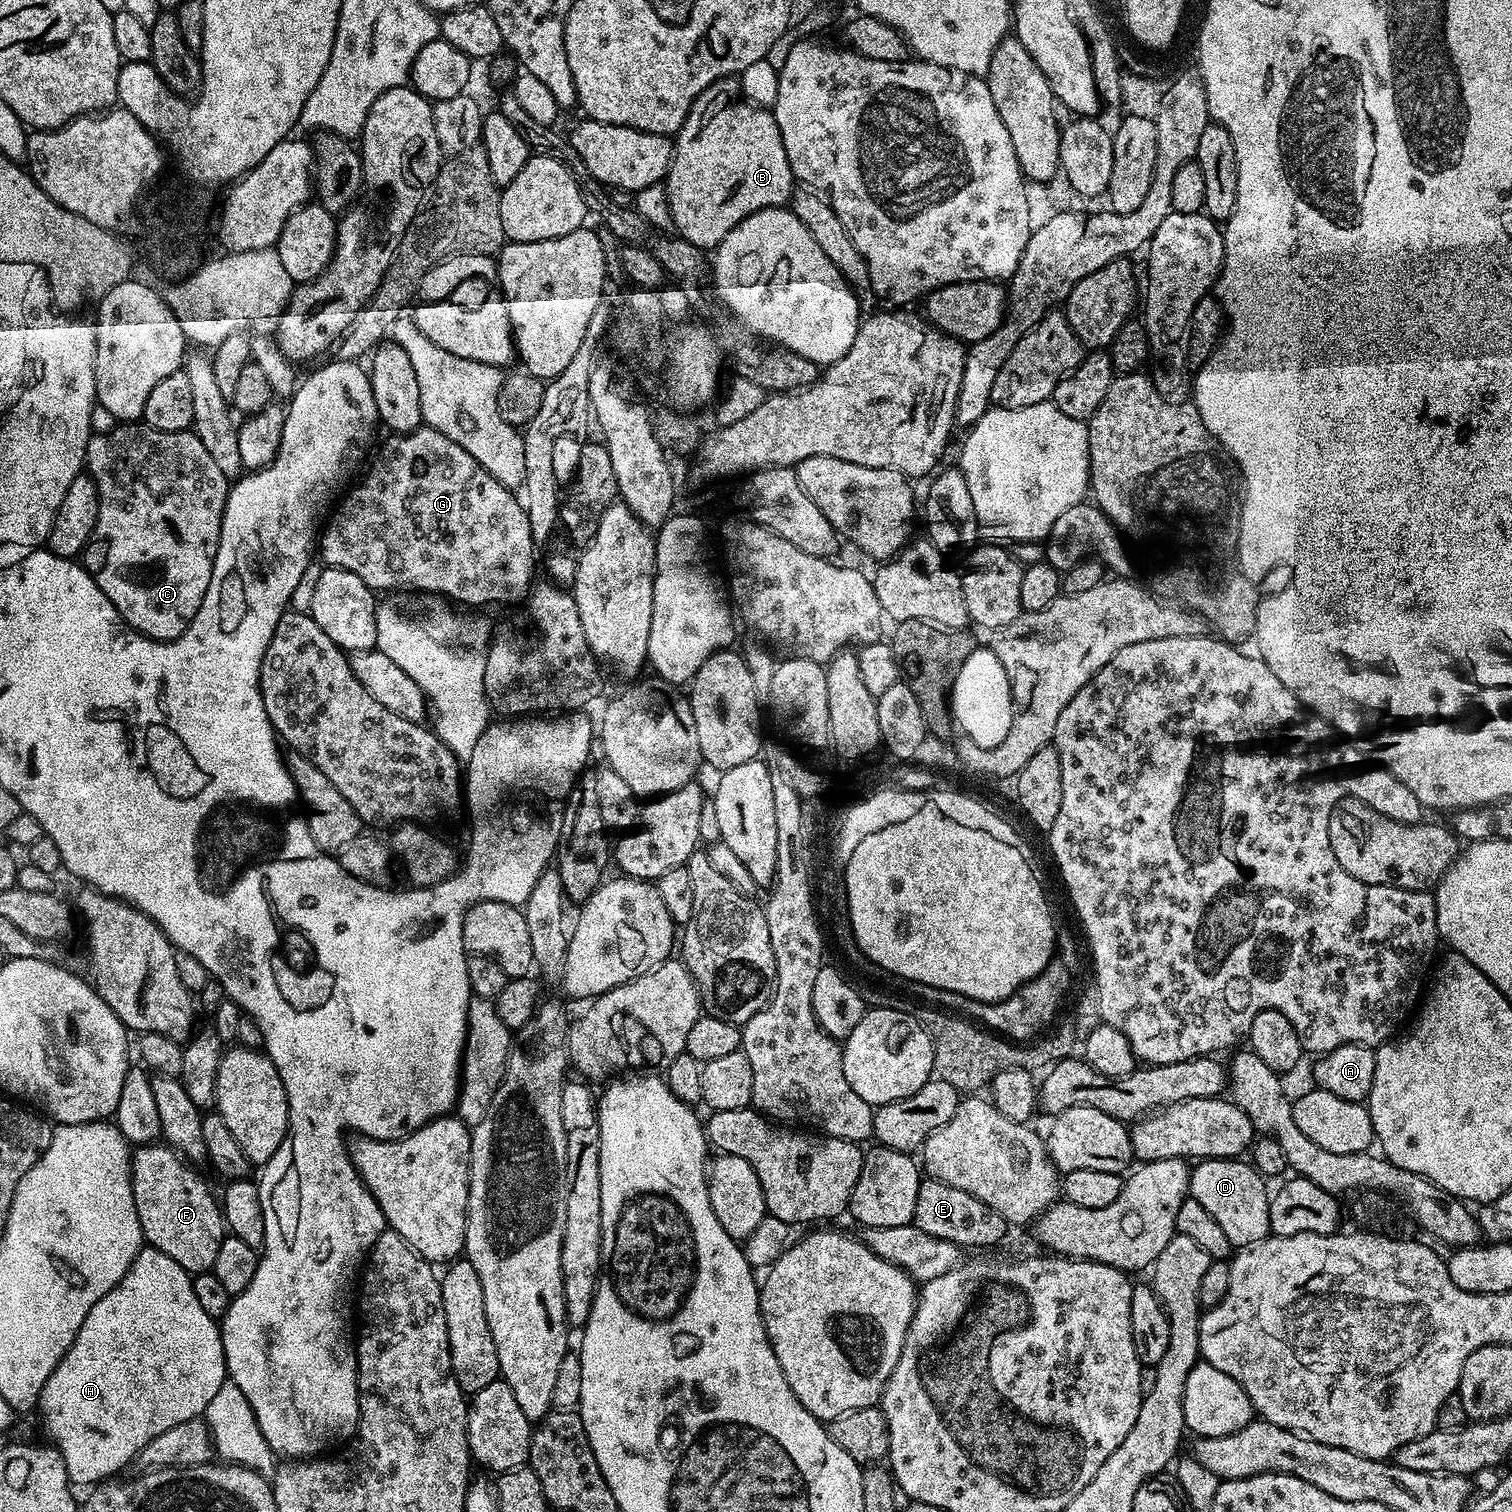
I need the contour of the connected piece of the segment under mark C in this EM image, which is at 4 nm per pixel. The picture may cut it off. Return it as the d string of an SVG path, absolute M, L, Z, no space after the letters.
M120 422L108 433L97 431L88 440L88 449L84 455L87 475L94 478L98 486L98 522L94 522L94 530L88 539L88 545L82 553L82 566L94 578L98 590L110 598L110 602L118 610L125 624L152 640L173 640L183 634L190 626L194 614L198 614L198 606L202 606L202 598L206 598L206 590L210 586L210 574L214 570L214 558L218 550L218 542L222 534L222 518L224 507L228 501L229 477L218 470L214 458L210 458L206 446L196 437L195 432L163 432L149 428L143 422Z

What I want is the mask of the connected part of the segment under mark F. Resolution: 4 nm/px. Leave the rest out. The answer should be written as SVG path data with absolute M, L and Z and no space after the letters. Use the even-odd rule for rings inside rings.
M153 1142L137 1147L132 1152L132 1189L134 1190L134 1206L138 1210L138 1222L142 1226L145 1241L151 1247L162 1250L178 1266L188 1273L210 1272L214 1266L214 1258L218 1258L218 1246L222 1246L226 1229L224 1213L220 1211L217 1197L212 1197L208 1184L195 1172L193 1165L185 1160L163 1142Z

